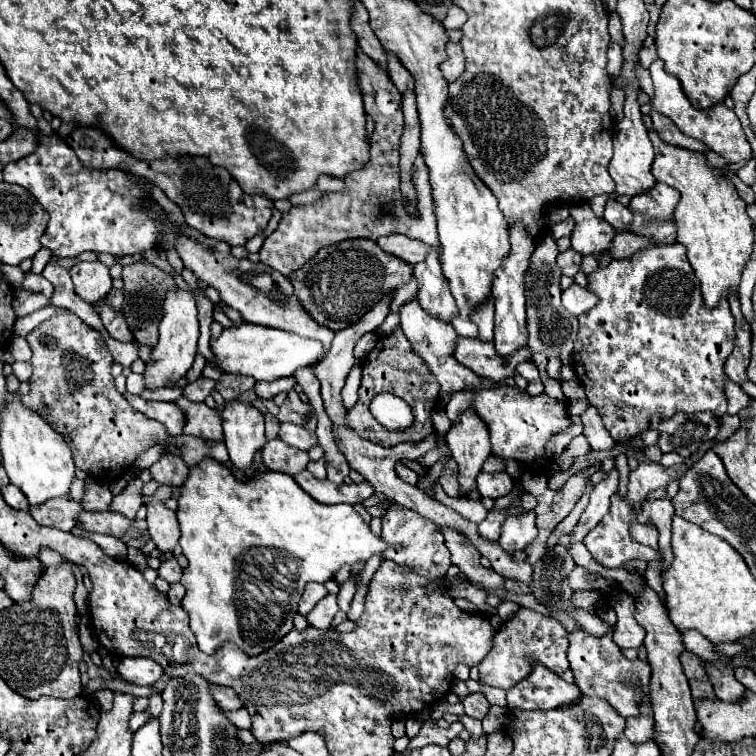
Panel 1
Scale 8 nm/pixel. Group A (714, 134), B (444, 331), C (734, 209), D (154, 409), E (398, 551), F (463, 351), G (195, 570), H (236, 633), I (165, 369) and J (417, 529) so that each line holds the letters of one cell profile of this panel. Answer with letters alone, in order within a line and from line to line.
A
B
C
D
E J
F
G H
I

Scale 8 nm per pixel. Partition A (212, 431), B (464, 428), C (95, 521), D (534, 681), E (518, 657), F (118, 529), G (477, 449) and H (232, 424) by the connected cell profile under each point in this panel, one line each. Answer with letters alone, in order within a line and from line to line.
A
B G
C F
D
E
H

